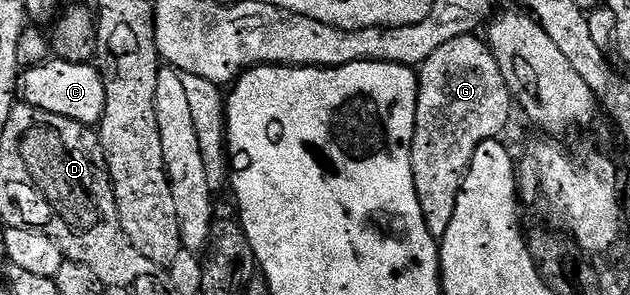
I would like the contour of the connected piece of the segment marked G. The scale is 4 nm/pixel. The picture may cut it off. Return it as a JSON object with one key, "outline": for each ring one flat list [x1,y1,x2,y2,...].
{"outline":[[469,35,450,39,450,43,442,43,438,51,434,51,434,55,430,55,430,59,426,59,418,69,420,86,412,140,412,170,418,203,422,203,422,219,426,219,430,235,437,239,446,235,446,230,454,219,454,203,458,203,458,191,470,167,470,159,474,159,474,151,478,151,482,143,501,136,500,132,507,127,512,109,514,110,512,93,506,87,502,67,498,67,498,59,494,59,487,40,480,38,479,41,478,38,479,36]]}

